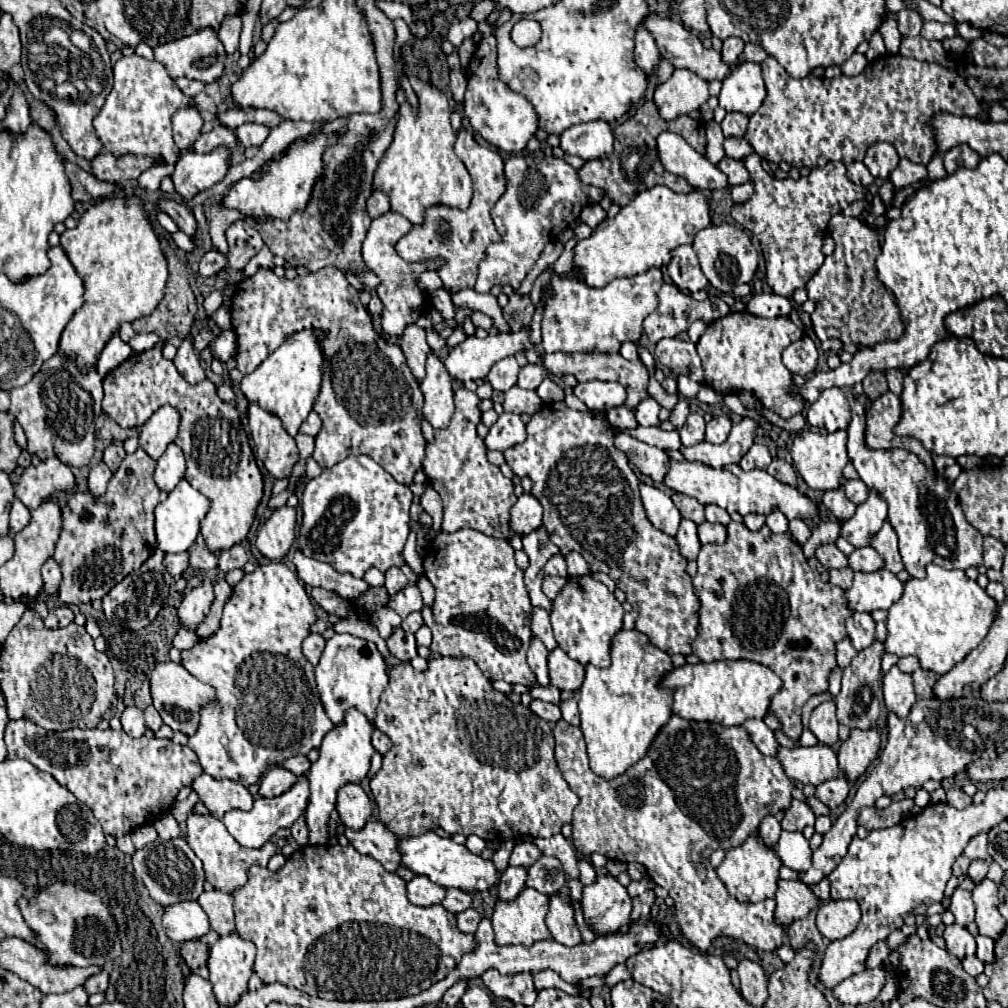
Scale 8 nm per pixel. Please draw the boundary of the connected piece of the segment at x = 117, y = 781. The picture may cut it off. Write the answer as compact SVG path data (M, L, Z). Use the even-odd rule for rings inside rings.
M9 720L5 728L5 746L7 746L7 758L23 758L29 760L35 768L49 772L61 786L65 786L79 802L89 806L97 820L103 826L105 834L121 836L131 832L135 826L145 824L147 820L157 820L163 812L171 810L175 804L177 792L183 786L191 786L193 780L203 772L199 768L199 760L195 752L189 746L175 744L171 740L157 740L157 738L131 738L123 730L115 732L111 728L107 730L65 730L65 732L51 732L45 728L39 728L37 724L29 720Z

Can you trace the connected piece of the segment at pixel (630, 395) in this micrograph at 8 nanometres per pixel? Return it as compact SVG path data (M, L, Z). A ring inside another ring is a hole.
M585 352L585 354L543 354L543 364L551 374L573 374L579 382L583 380L607 380L619 382L627 390L627 406L631 412L637 412L637 406L647 398L649 372L641 360L625 360L621 354L603 354L603 352Z

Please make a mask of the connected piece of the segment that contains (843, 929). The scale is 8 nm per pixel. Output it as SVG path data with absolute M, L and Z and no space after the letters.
M829 900L819 906L817 930L829 940L839 940L849 936L859 920L861 910L855 900Z

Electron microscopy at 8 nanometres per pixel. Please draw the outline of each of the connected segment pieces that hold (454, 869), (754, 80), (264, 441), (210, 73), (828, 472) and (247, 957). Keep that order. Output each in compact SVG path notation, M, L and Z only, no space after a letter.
M425 832L411 838L397 840L397 852L401 854L401 866L409 868L413 874L429 876L435 884L443 888L461 888L465 892L487 890L499 880L499 872L495 870L491 860L483 860L477 854L471 854L465 846L455 844L451 838L441 838L435 832Z
M739 62L733 72L723 80L719 106L727 112L755 114L765 100L765 82L761 66L755 62Z
M257 402L249 404L249 426L257 446L257 458L275 478L289 476L299 462L295 438L287 434L279 416L263 410Z
M201 28L191 36L183 36L175 42L157 46L153 52L155 52L155 60L167 68L171 78L185 76L189 80L199 80L203 84L211 84L211 82L219 80L219 76L223 74L223 68L225 68L225 58L227 58L225 48L223 48L215 28Z
M837 430L835 434L821 434L821 432L799 432L793 436L793 444L791 444L791 458L793 458L793 466L795 470L801 474L801 478L807 482L809 488L813 490L837 490L843 484L843 468L849 462L849 454L847 454L847 432L845 430Z
M231 932L227 936L219 936L217 942L209 948L209 972L213 982L213 992L219 1002L219 1006L233 1006L239 996L247 990L249 976L253 972L255 962L255 944L251 940L243 940L237 932Z

